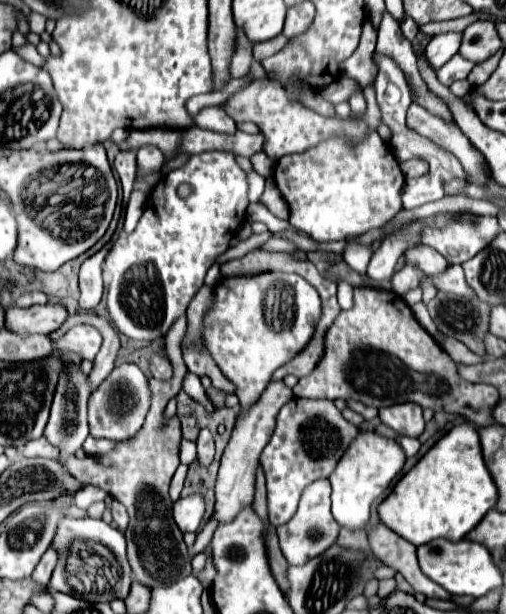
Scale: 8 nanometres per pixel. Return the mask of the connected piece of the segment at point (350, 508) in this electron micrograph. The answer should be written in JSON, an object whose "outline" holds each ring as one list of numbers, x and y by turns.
{"outline":[[360,431,350,447,344,451,344,457,330,473,328,481,332,483,332,515,334,519,348,529,364,529,370,519,370,505,388,489,392,479,402,471,406,455,394,439,386,439,376,431]]}

